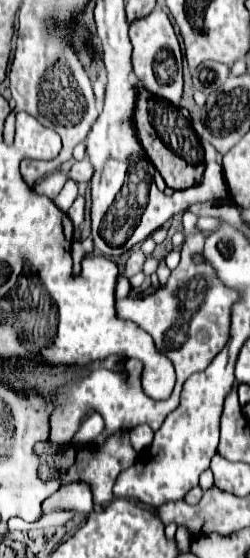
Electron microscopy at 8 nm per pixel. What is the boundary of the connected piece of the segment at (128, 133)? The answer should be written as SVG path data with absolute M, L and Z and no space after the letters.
M95 121L89 137L87 137L87 153L95 167L95 175L91 179L91 219L103 219L109 207L113 205L115 197L119 195L121 187L127 181L129 163L143 159L143 149L135 137L133 123L131 125L103 125L103 121Z

